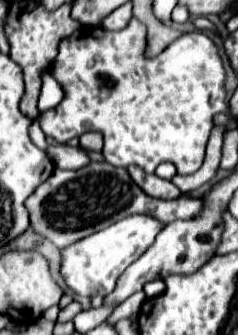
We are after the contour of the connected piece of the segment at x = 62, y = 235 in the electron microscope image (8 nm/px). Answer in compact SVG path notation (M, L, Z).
M92 162L82 170L54 170L54 174L26 200L26 208L34 232L50 240L56 248L66 248L132 214L154 216L164 226L174 220L190 220L202 214L204 202L188 196L176 200L150 198L138 190L124 168L116 168L108 162Z

